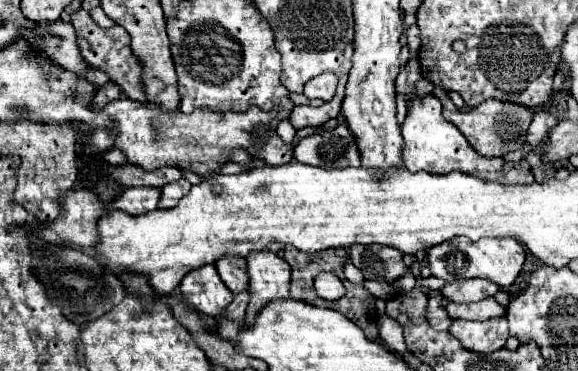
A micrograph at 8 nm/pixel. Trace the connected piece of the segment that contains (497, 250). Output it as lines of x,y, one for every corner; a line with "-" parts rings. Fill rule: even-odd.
453,237
429,249
429,267
433,277
445,281
483,277
495,281
503,289
507,289
515,281
515,277
523,267
523,261
525,261
525,247
515,239
479,239
475,243
467,237

